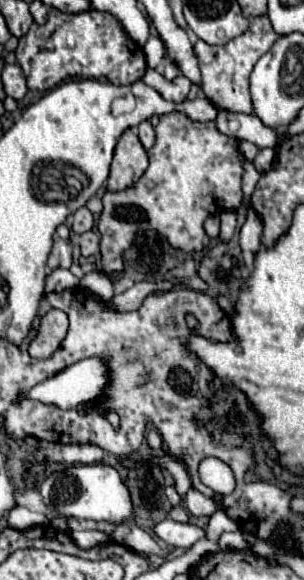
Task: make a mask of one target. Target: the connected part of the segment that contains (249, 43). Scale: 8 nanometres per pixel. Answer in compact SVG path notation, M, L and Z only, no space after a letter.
M266 16L254 18L250 22L250 28L244 34L232 38L224 46L210 46L210 44L198 40L194 44L194 52L198 56L200 70L202 70L204 96L220 110L250 114L252 112L252 98L250 98L250 90L248 90L248 78L252 74L254 64L270 50L274 40L278 40L278 34L270 28L270 20Z

